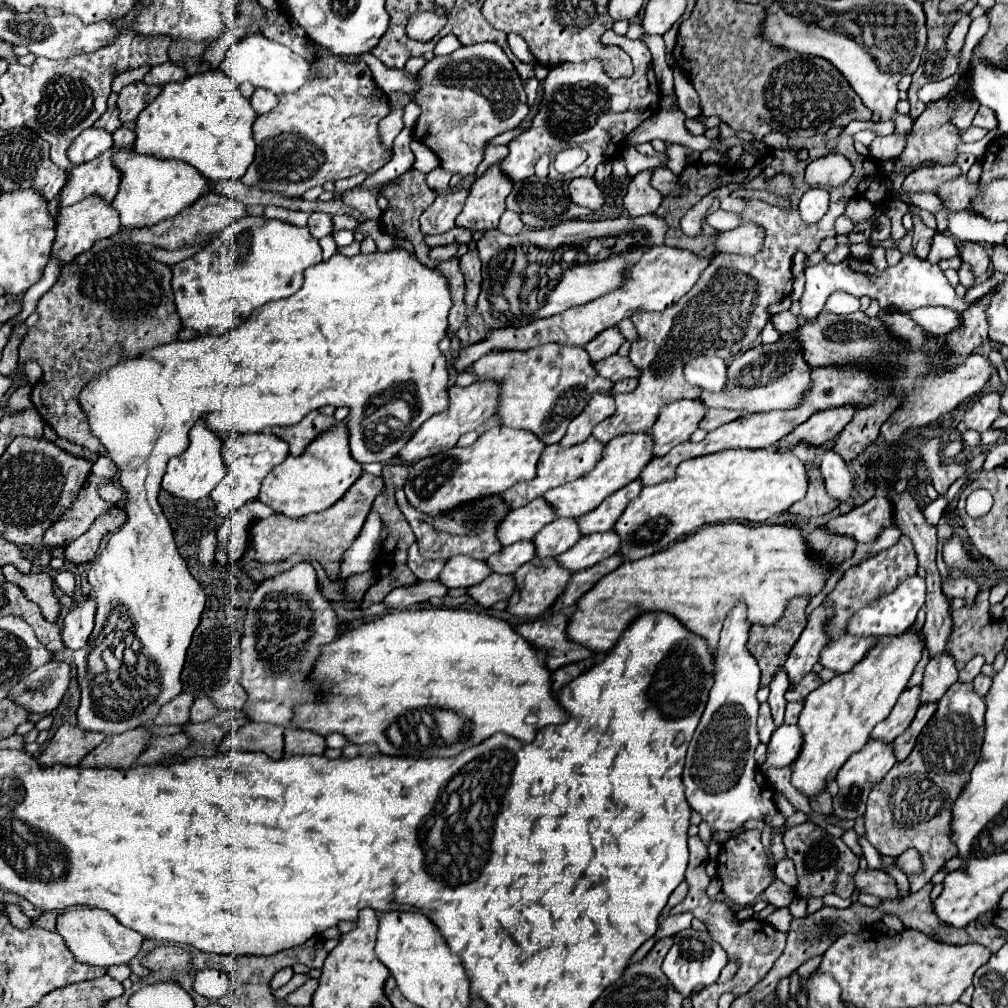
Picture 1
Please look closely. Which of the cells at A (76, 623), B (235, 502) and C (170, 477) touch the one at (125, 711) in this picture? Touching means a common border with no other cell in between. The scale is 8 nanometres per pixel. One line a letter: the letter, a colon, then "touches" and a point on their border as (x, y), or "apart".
A: touches (94, 620)
B: touches (251, 432)
C: touches (181, 452)

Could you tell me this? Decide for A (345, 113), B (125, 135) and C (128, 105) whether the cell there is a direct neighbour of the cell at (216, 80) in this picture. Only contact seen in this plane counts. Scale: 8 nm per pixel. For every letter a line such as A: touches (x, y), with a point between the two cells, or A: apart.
A: touches (255, 147)
B: touches (134, 139)
C: touches (150, 103)

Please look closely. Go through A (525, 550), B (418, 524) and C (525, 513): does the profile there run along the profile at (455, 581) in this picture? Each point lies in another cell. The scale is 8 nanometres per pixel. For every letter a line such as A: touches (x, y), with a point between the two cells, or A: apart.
A: touches (489, 566)
B: touches (467, 555)
C: apart

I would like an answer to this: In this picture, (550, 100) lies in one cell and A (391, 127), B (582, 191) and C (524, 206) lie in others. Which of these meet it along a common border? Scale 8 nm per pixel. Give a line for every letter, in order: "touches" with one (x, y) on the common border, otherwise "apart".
A: apart
B: touches (582, 176)
C: touches (556, 179)

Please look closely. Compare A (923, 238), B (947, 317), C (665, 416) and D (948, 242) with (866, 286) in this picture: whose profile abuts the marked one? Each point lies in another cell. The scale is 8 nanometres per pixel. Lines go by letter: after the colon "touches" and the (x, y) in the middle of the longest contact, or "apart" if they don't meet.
A: touches (919, 257)
B: touches (935, 305)
C: apart
D: touches (931, 263)

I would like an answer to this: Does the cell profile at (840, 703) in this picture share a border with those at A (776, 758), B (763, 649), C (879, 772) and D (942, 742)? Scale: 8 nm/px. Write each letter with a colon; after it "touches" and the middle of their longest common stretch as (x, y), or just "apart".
A: touches (801, 744)
B: apart
C: touches (849, 757)
D: apart

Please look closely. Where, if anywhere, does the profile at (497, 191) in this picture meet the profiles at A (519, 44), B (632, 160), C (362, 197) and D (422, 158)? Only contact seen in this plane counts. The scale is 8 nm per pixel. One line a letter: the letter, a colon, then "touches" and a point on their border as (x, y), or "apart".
A: apart
B: apart
C: apart
D: apart

